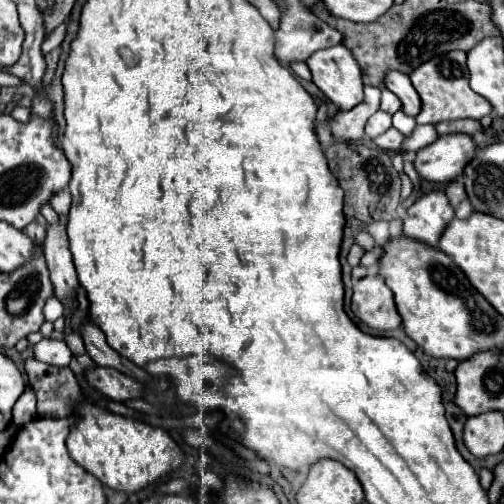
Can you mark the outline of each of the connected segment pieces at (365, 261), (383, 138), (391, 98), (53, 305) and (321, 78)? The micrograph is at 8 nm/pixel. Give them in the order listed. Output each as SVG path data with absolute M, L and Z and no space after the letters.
M377 246L377 248L369 250L369 252L365 252L359 264L361 264L361 266L365 266L365 268L375 270L375 268L377 268L377 262L379 262L379 258L381 258L381 252L383 252L383 248L381 248L381 246Z
M389 128L387 132L383 132L381 136L377 136L377 140L373 138L373 142L379 146L379 148L383 148L383 150L391 150L391 152L399 152L399 146L401 146L401 142L403 142L403 134L401 132L397 132L395 128Z
M387 88L381 92L381 106L379 106L383 112L389 112L389 114L395 114L397 110L401 110L401 102L399 102L399 98L393 94L393 92L389 92Z
M54 296L47 300L47 304L45 304L43 308L45 320L49 322L55 322L58 318L61 318L63 312L65 312L63 304L61 304L61 302Z
M343 44L315 52L307 64L315 86L319 86L337 108L353 108L363 100L361 68Z

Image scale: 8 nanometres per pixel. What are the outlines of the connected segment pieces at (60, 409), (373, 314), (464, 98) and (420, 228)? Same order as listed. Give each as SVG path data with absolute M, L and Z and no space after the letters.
M27 360L25 372L37 396L37 416L65 418L83 400L79 384L69 368L55 368L39 360Z
M365 276L353 286L351 310L373 330L395 330L401 324L393 292L385 286L381 276Z
M453 50L447 54L435 56L433 60L427 60L425 64L421 64L421 68L415 68L411 72L411 82L423 102L421 112L415 118L417 124L437 124L437 122L459 120L459 118L479 120L479 118L491 114L491 104L469 88L469 72L467 72L465 58L467 58L465 52Z
M433 190L417 198L417 202L411 208L407 208L405 218L401 218L403 234L413 240L421 240L425 244L437 246L441 238L441 230L445 230L445 226L453 218L455 218L455 210L449 198L445 196L445 192Z

